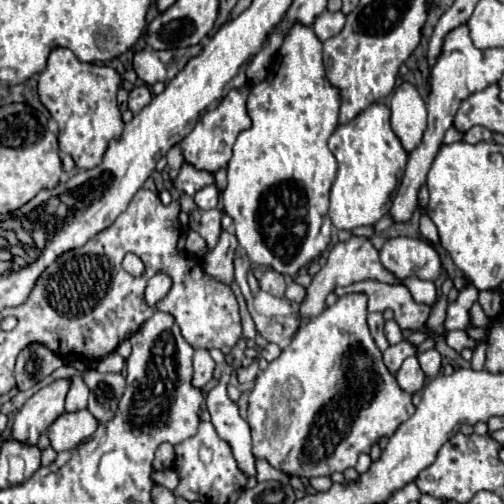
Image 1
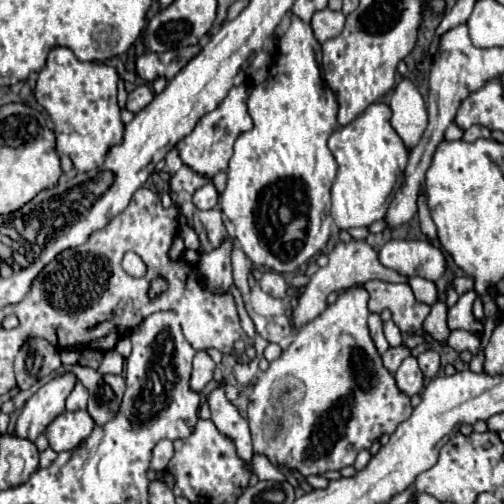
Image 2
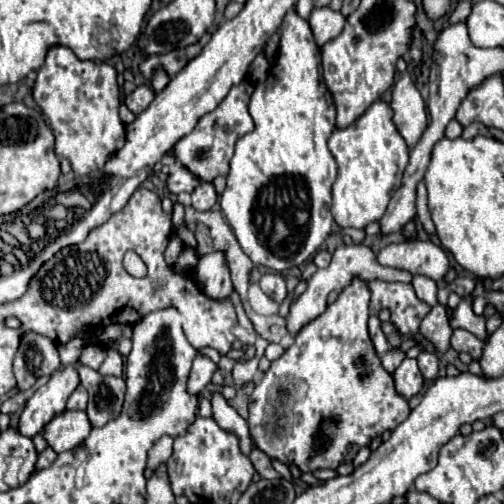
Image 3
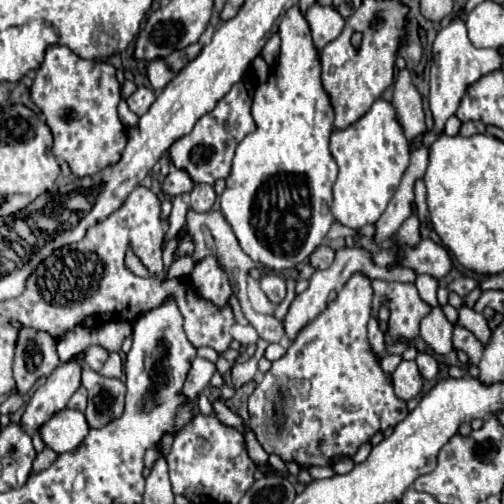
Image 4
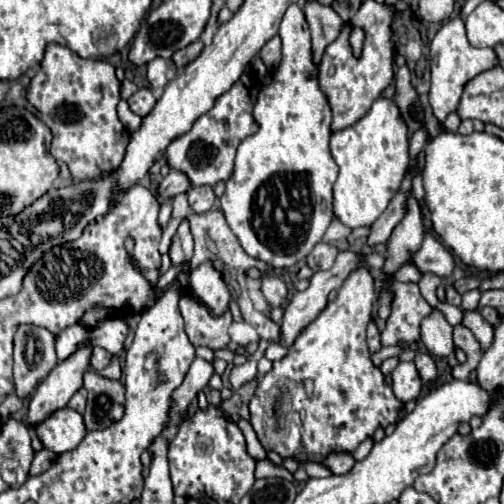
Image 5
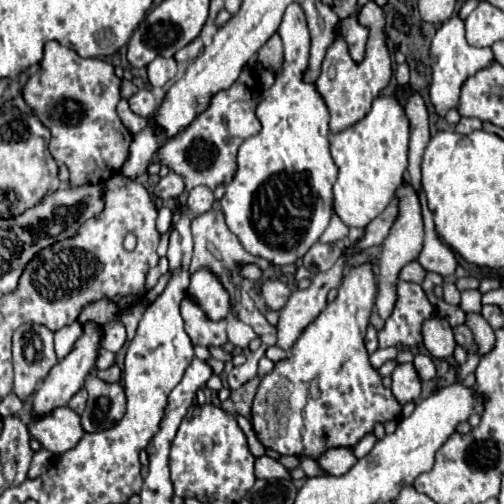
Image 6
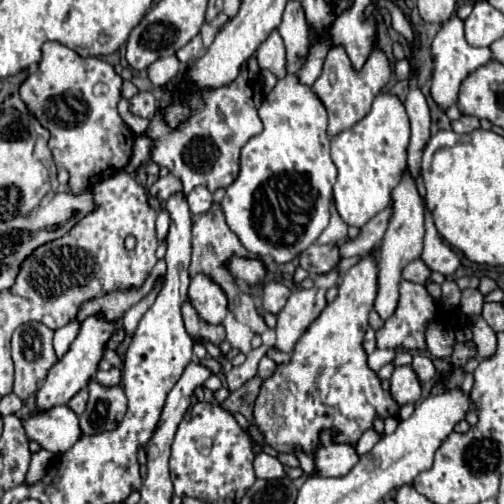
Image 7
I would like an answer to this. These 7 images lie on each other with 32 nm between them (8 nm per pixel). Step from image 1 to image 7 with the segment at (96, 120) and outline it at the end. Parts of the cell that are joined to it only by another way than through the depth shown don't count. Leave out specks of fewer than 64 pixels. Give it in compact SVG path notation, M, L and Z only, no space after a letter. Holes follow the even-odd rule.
M46 42L42 46L42 58L38 62L38 70L20 84L22 102L50 132L48 146L54 154L54 162L62 164L70 174L68 186L72 194L80 194L84 188L124 170L132 156L132 144L136 136L118 114L118 102L122 98L120 88L122 88L122 78L108 62L100 58L82 58L74 50L62 46L60 42Z

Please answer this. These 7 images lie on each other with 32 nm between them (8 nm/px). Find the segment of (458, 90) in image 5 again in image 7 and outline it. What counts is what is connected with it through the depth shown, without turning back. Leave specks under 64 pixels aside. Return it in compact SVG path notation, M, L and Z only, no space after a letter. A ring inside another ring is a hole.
M452 16L436 34L432 42L432 58L434 58L434 76L432 76L432 98L442 108L448 110L458 100L458 88L462 80L468 76L468 72L474 72L476 68L484 66L492 52L490 48L474 48L464 38L464 22L458 16Z

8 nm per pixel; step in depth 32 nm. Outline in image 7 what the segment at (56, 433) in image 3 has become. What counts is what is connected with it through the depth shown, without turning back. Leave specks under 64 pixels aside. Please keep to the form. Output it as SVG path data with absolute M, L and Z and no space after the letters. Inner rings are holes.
M54 406L50 410L34 410L22 420L28 440L38 442L44 450L64 454L82 436L78 416L68 406Z

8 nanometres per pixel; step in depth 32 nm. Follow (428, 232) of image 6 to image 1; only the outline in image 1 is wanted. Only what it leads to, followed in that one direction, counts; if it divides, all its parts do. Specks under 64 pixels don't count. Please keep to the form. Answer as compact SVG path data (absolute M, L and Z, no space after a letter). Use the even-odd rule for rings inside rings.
M390 238L380 250L380 262L398 278L418 276L422 280L436 280L442 272L438 250L416 238Z

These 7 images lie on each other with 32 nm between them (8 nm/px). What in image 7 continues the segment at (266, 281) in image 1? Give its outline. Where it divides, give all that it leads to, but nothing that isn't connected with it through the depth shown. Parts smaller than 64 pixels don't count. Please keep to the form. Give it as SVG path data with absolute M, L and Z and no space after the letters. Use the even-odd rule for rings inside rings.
M280 282L264 284L264 290L262 290L264 310L270 314L278 314L284 308L288 296L290 296L290 290L284 284L280 284Z

